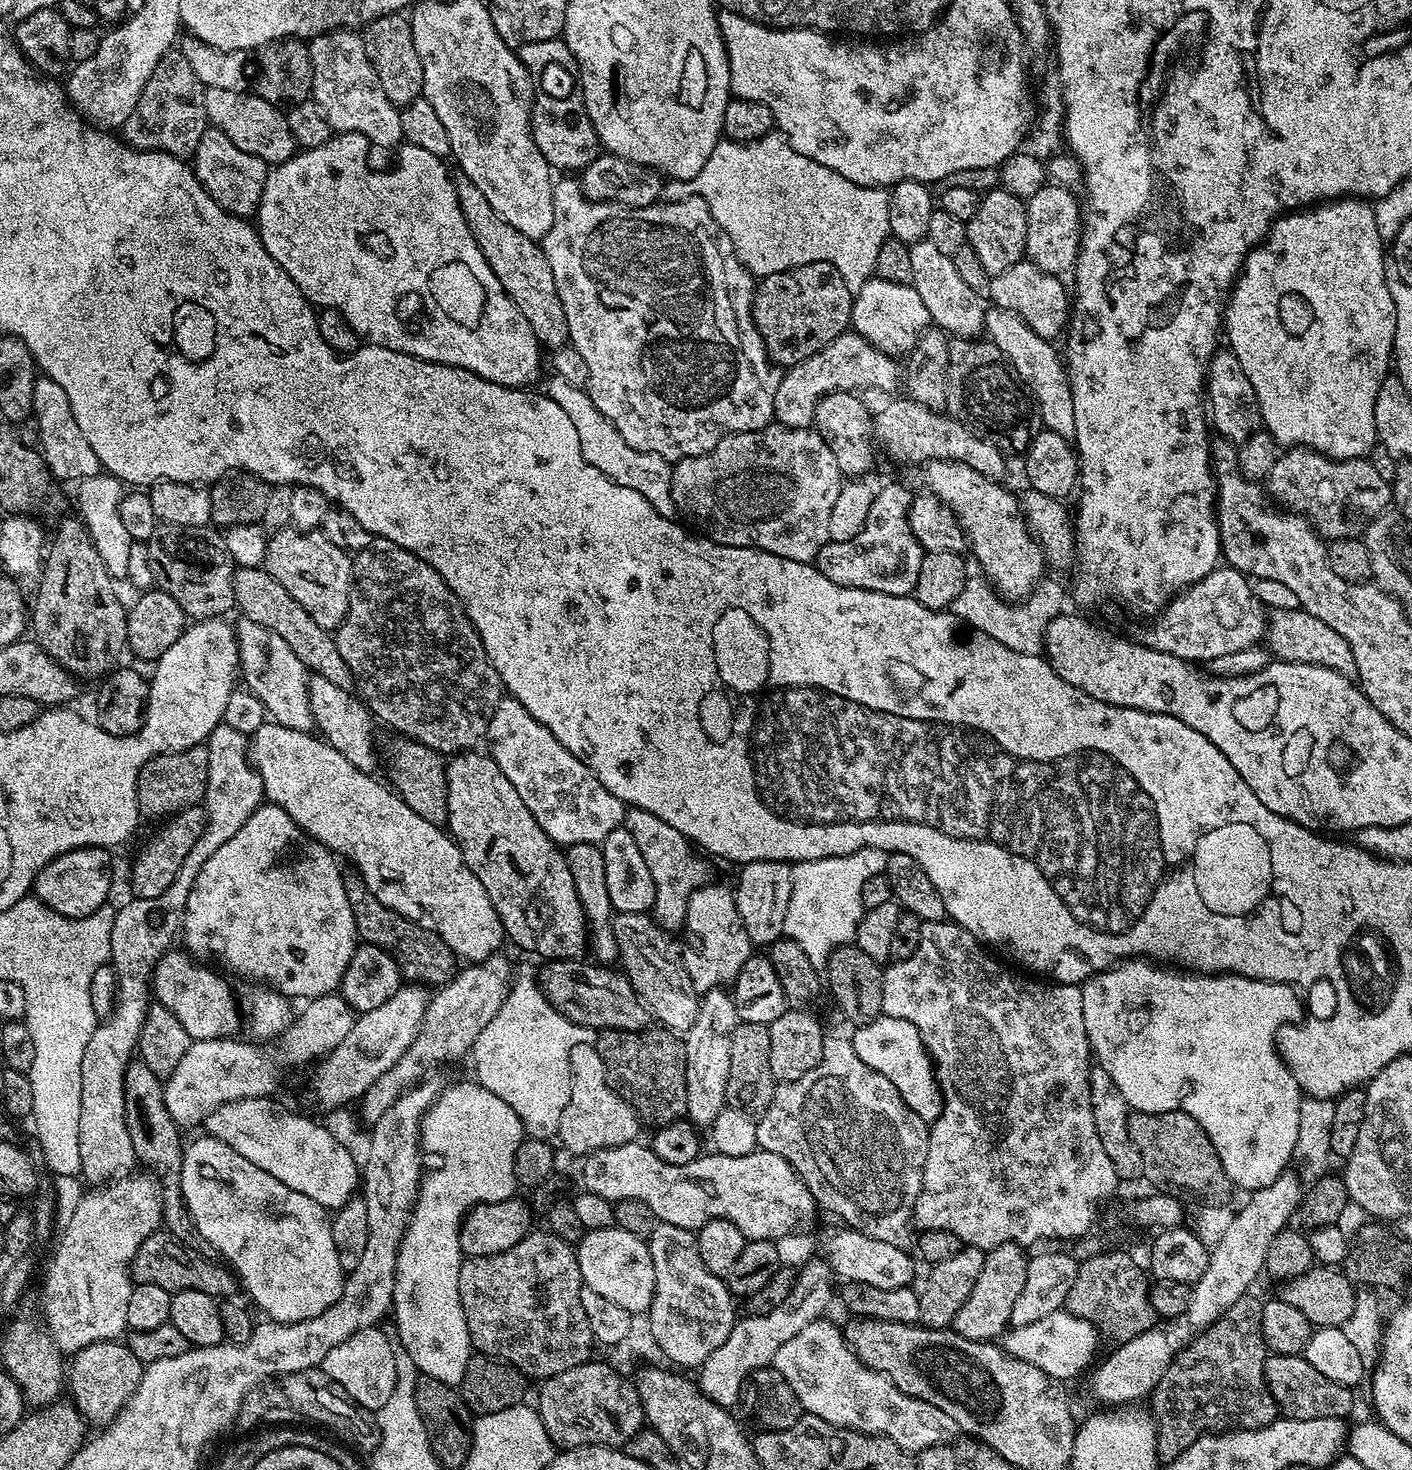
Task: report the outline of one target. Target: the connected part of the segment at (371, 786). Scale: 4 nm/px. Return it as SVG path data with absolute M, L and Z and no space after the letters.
M265 722L250 737L248 758L262 778L267 803L286 810L305 836L325 844L337 857L345 856L369 885L377 886L383 880L401 884L405 894L428 915L427 923L432 931L439 934L442 942L446 942L461 961L479 962L501 951L500 943L505 943L506 937L502 922L490 902L490 894L486 894L486 886L478 882L478 874L466 866L460 847L441 825L426 822L422 814L414 814L414 810L410 810L410 806L406 806L403 798L397 796L391 787L379 784L375 775L351 765L338 750L311 733Z

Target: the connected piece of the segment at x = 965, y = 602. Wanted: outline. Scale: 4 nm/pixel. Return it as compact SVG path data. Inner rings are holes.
M972 574L962 594L954 598L950 611L953 616L963 620L967 627L984 632L1002 642L1002 646L1010 646L1010 650L1018 650L1022 654L1039 656L1044 649L1046 626L1050 626L1050 622L1054 622L1054 618L1065 611L1063 586L1056 580L1048 579L1041 579L1023 602L1005 602L990 591L983 575Z

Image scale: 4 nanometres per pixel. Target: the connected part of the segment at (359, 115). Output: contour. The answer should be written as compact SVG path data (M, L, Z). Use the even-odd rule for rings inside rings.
M337 30L335 32L323 32L321 36L311 37L308 44L314 78L312 79L311 99L322 110L326 122L330 122L333 133L336 134L359 134L367 141L381 144L388 148L399 145L404 140L402 134L402 122L400 121L400 109L386 98L386 90L382 90L382 82L378 82L378 74L366 58L366 46L363 35L356 30Z

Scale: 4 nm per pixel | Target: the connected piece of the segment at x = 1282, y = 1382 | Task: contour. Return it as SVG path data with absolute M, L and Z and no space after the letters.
M1269 1355L1264 1364L1266 1386L1274 1398L1277 1409L1289 1420L1309 1420L1310 1418L1338 1418L1344 1420L1352 1412L1353 1389L1347 1384L1339 1384L1326 1378L1319 1370L1314 1370L1304 1355Z

